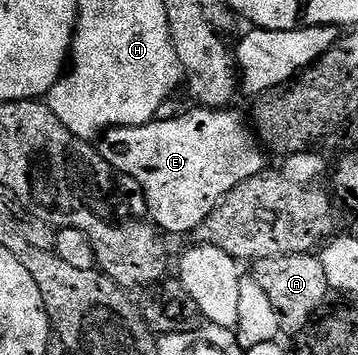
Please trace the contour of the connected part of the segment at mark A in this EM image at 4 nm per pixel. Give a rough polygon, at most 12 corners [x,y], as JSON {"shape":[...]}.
{"shape":[[315,253],[263,258],[251,277],[285,335],[330,294]]}

